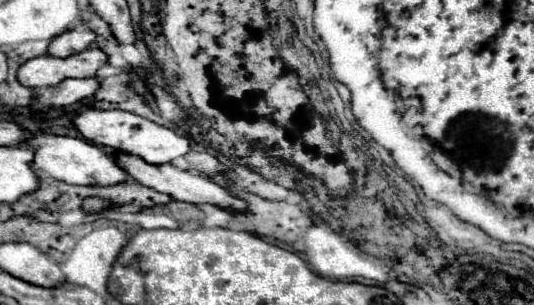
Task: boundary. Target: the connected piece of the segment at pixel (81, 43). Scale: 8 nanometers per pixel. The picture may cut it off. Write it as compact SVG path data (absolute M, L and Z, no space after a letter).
M71 29L51 39L47 53L53 57L69 57L73 53L85 51L95 43L95 33L85 29Z

